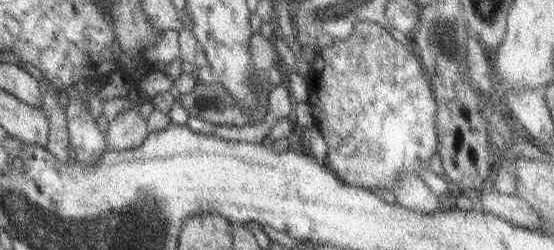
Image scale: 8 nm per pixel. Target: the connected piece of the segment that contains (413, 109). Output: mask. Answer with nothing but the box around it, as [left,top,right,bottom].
[305,22,438,193]

